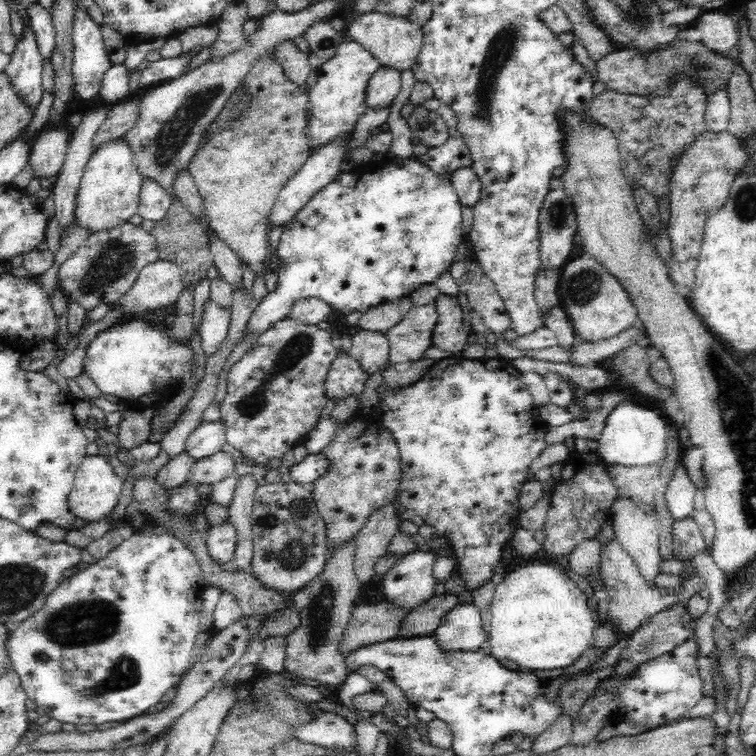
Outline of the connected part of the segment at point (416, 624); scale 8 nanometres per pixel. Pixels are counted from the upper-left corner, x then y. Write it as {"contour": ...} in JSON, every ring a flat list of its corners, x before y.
{"contour":[[450,592,442,596,435,594,432,598,426,599,404,617,400,632,395,638,420,638,432,635,456,604,458,604,458,596]]}

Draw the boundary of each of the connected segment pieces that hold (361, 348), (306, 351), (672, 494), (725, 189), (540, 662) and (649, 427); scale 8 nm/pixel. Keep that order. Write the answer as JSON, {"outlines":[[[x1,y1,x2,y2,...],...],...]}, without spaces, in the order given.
{"outlines":[[[360,330,352,338,348,354,358,359,360,367,372,375,389,360,389,340,386,333]],[[290,318,272,324,228,372,228,392,220,408,220,421,224,423,227,442,260,467,271,465,275,459,284,457,285,452,301,444,316,426,320,412,326,406,324,381,332,361,342,354,340,351,333,330,323,330,316,324,302,324]],[[682,462,674,465,674,474,665,492,666,508,674,517,674,521,682,521,694,516,698,485,691,480]],[[727,130,724,132,702,132,696,136,696,140,689,145,688,150,682,154,680,160,675,165,670,182,670,218,665,232,671,241,672,257,665,261,667,271,672,282,678,286,688,286,690,290,695,285,695,268,698,264,698,256,703,239,704,225,708,215,715,210,722,208,726,204,732,181,736,178,743,164,749,159,748,153,742,149,739,140,732,136]],[[550,564,520,566,495,586,491,630,482,649,496,660,512,660,520,670,565,668,592,643,596,623,584,591]],[[624,399,620,402,610,414,606,417,605,426,600,434,598,450,596,454,604,460,608,466,614,464,625,467,647,467,664,462,666,451,668,450,667,426,671,421,665,416,664,412,659,409,653,410,650,407,640,405,632,400]]]}

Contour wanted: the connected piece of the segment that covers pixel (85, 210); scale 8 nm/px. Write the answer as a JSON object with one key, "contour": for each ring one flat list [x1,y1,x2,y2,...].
{"contour":[[122,137,101,144,86,163,77,192,75,220,82,227,88,227,91,234,107,231,128,223,137,213,143,176,137,167,132,149]]}

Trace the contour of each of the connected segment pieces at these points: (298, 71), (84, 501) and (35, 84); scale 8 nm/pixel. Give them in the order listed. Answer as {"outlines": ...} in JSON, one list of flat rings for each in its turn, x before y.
{"outlines":[[[288,40,276,44,273,55,283,66,285,75,296,85,306,86,306,78,310,76,310,65,308,63,309,53,302,52,296,48,294,40]],[[86,456,75,473,73,489,68,494,68,505,72,515,89,523,105,519,118,504,122,487,120,476,114,472,104,457]],[[24,26,22,40,17,42,15,51,4,71,16,93,36,112,44,91,41,74,45,60,39,51,35,33,31,26]]]}

